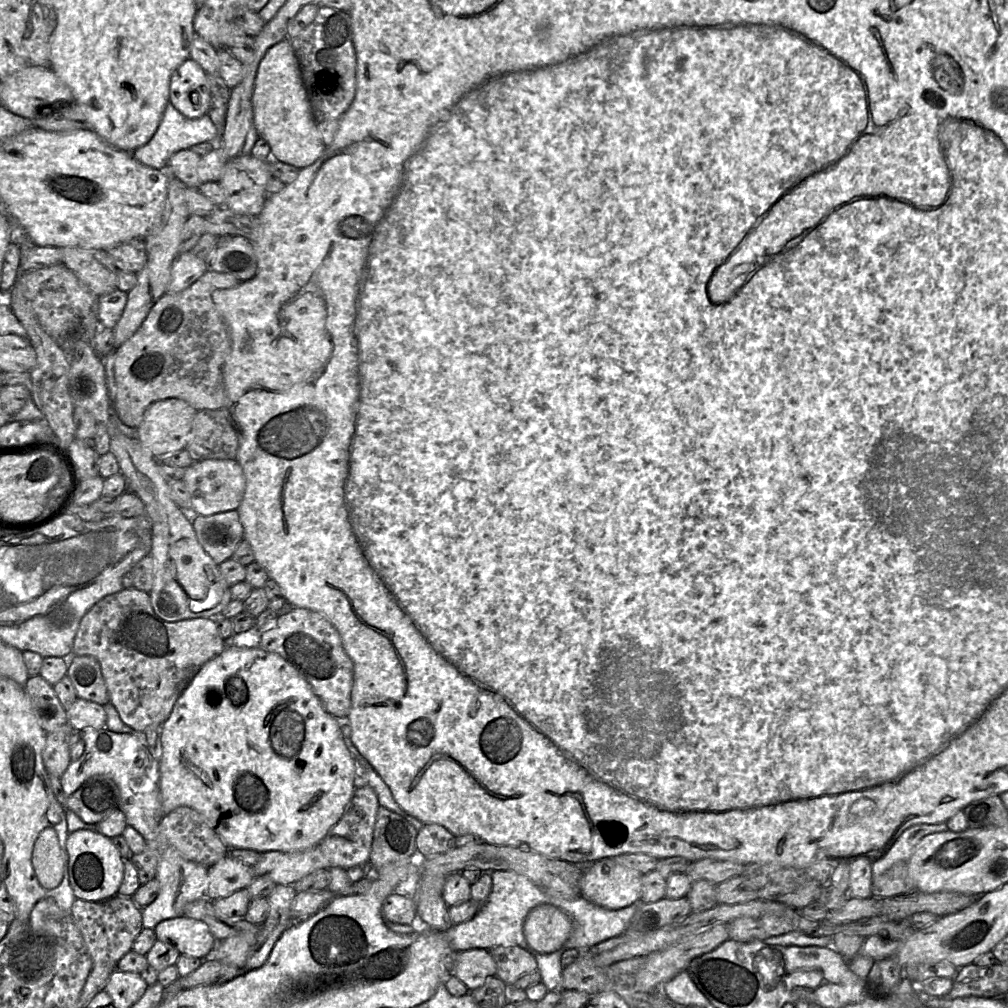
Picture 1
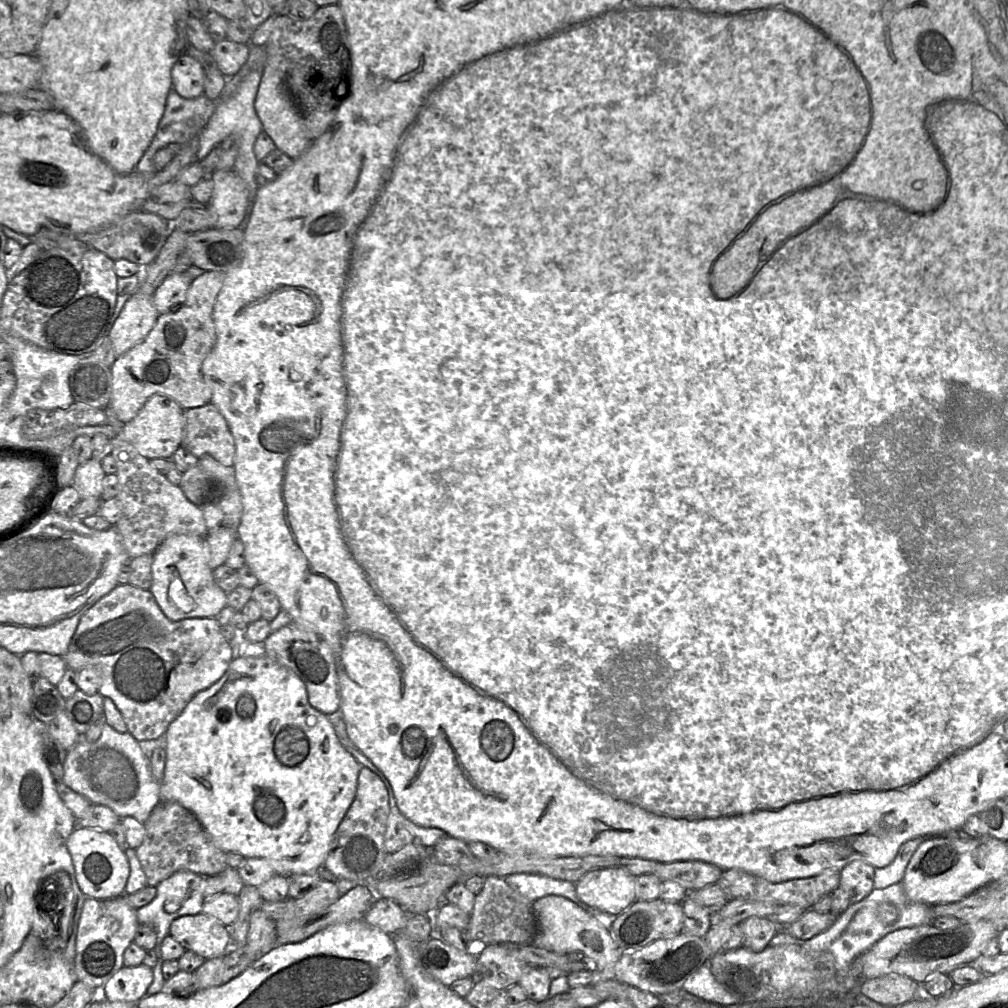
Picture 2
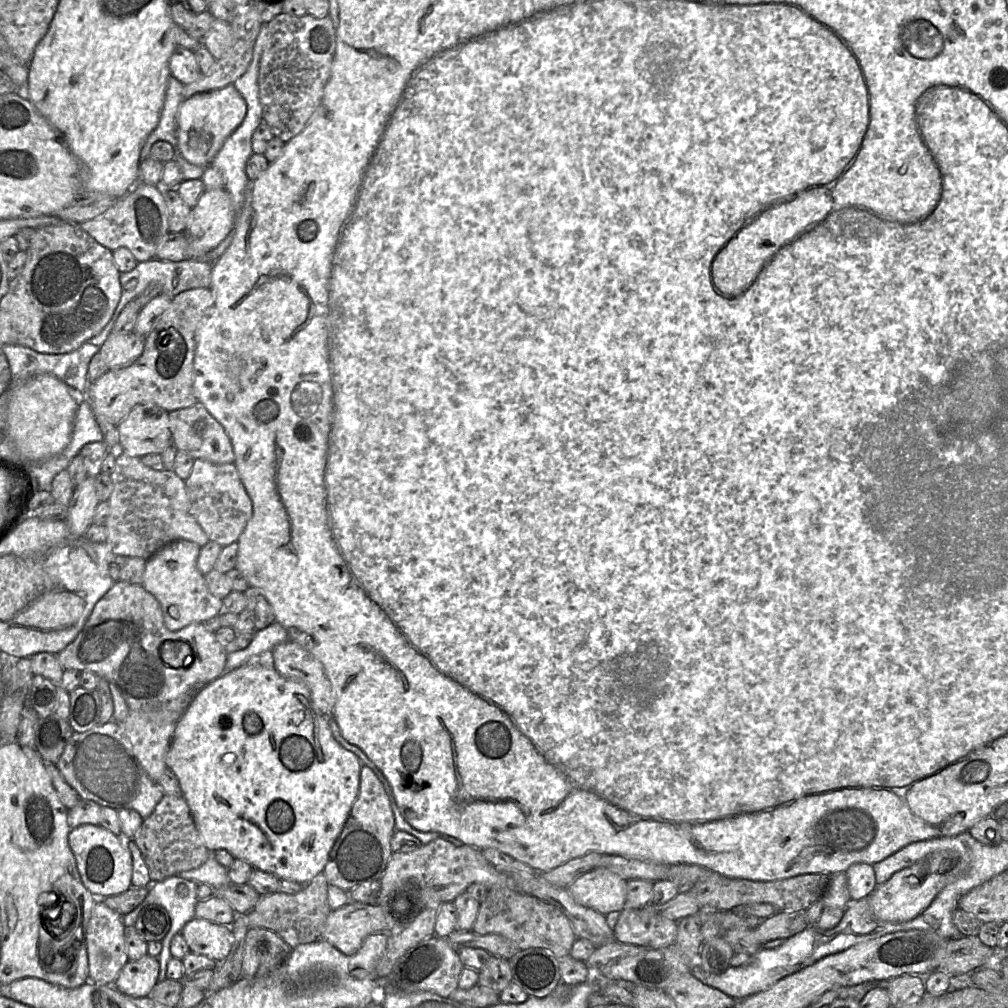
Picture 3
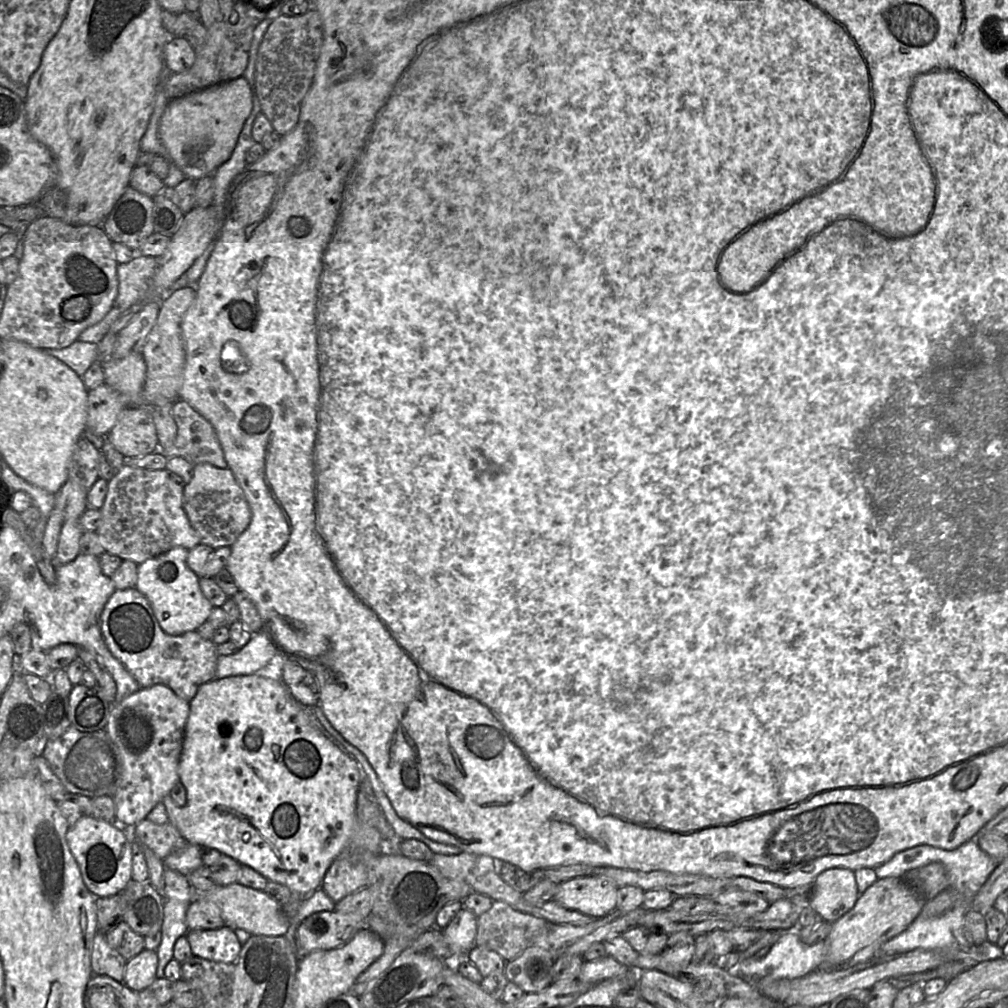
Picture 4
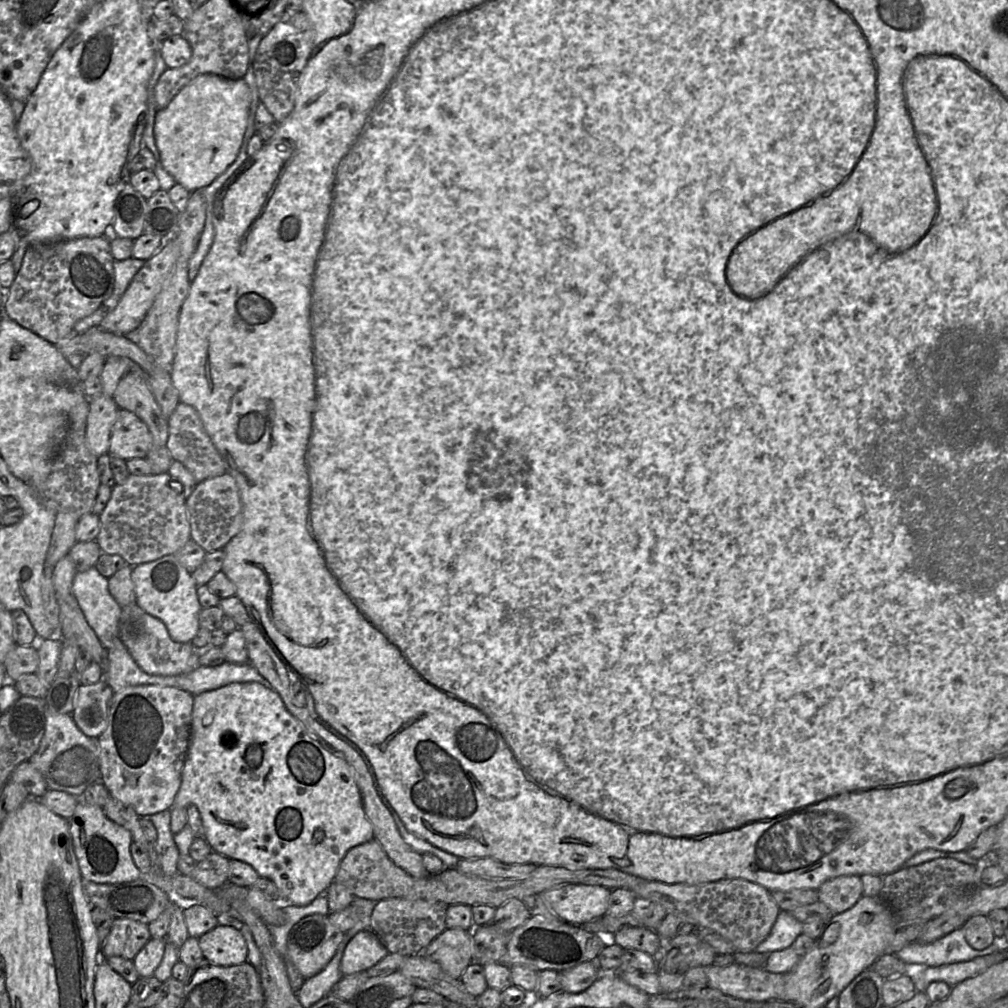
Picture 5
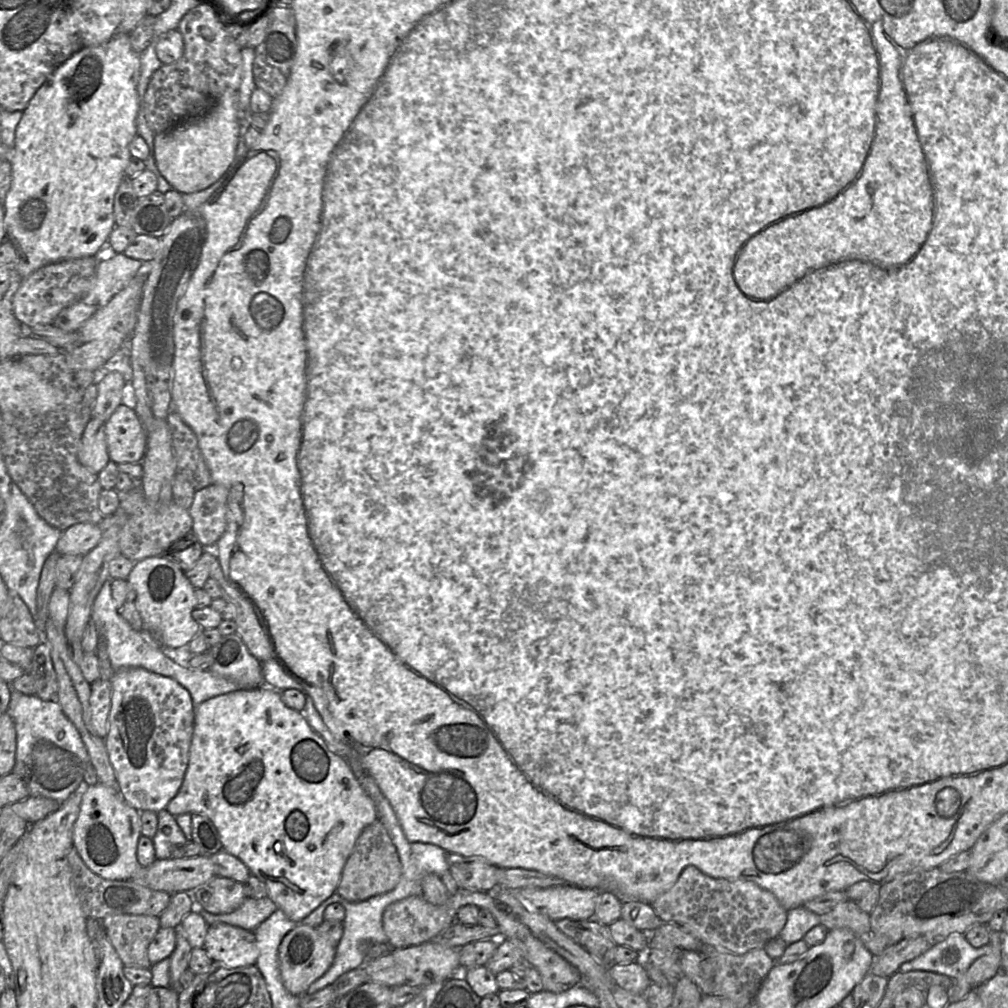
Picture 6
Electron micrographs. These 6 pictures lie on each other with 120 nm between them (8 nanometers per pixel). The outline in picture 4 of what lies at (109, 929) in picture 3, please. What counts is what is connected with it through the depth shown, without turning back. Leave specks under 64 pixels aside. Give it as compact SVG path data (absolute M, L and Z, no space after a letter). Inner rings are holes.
M98 931L93 939L91 967L93 975L103 975L123 983L127 960L107 942L106 934Z

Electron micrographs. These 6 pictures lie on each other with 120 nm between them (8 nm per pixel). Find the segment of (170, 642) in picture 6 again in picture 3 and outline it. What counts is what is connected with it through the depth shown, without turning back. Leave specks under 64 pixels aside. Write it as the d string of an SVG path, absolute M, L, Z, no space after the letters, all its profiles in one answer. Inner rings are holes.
M188 540L164 546L147 560L142 586L160 603L165 626L178 631L193 623L203 623L223 611L223 600L213 595L197 566L201 547Z

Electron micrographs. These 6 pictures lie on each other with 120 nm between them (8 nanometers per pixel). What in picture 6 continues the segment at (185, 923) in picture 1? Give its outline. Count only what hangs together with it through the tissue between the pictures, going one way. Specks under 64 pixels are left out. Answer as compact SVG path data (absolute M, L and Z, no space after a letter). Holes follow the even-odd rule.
M226 923L209 926L204 949L213 961L227 968L255 965L259 956L254 932Z

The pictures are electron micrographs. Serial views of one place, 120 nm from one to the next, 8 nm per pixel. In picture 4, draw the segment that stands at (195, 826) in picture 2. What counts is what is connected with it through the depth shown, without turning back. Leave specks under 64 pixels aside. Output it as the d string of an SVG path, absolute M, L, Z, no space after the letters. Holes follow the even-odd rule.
M143 819L135 825L135 835L139 842L150 848L161 860L189 843L169 821L156 824Z

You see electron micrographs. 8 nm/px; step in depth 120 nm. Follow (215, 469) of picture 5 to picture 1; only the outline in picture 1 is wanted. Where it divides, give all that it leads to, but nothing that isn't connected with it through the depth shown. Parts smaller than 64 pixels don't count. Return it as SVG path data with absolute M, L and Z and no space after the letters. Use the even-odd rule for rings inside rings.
M226 408L196 413L186 450L193 461L236 459L239 440Z

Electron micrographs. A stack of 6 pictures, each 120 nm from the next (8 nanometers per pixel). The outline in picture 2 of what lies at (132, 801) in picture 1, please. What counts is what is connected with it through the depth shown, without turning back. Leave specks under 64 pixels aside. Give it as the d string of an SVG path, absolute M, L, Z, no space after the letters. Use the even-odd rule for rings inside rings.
M106 723L100 737L93 742L87 742L79 735L77 744L67 751L63 766L62 781L67 787L87 798L92 804L107 806L121 819L130 816L144 824L161 801L160 782L153 777L149 758L143 753L139 742L128 731L120 733Z

